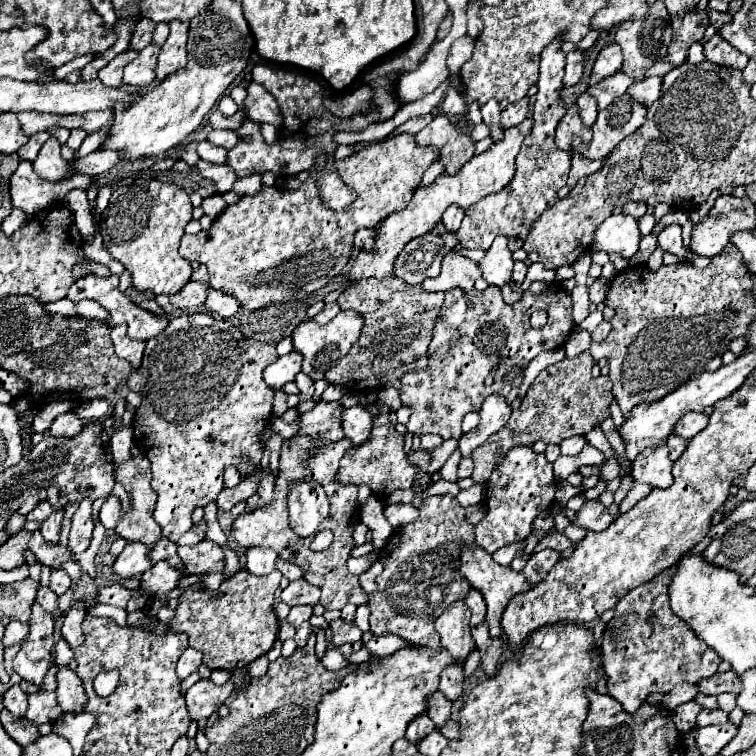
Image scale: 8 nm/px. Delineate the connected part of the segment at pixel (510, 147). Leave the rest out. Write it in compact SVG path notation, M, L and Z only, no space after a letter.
M526 118L524 122L520 122L516 128L508 128L504 130L504 138L500 142L494 142L486 152L474 156L464 168L460 168L456 174L440 174L432 184L428 186L418 186L414 190L412 202L396 212L390 214L390 218L380 224L378 234L376 234L376 248L374 252L362 252L356 256L352 270L350 270L350 278L352 280L360 280L360 278L388 278L394 274L394 260L396 256L402 252L402 248L416 236L422 236L426 232L430 232L436 222L442 218L444 210L454 202L460 208L468 208L470 204L478 202L482 196L492 194L492 192L500 192L504 186L508 186L514 178L516 166L514 160L520 152L520 146L524 142L524 138L530 134L532 130L532 118Z

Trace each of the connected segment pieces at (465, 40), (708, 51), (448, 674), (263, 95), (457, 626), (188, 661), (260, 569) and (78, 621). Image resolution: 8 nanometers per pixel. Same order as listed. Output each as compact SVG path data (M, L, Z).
M462 36L460 40L454 42L454 46L448 54L448 70L452 76L458 74L462 64L472 58L472 50L474 50L474 40L470 36Z
M712 36L706 44L704 44L704 56L706 60L718 64L718 66L726 66L726 68L738 68L742 70L748 64L748 56L744 56L742 52L738 52L730 42L726 42L722 36Z
M448 664L440 672L440 692L444 692L450 700L456 700L462 694L462 666L460 664Z
M250 82L246 90L248 90L248 98L246 98L248 118L254 120L254 122L258 122L258 124L268 122L268 124L274 124L276 128L280 128L284 122L282 122L280 108L278 108L276 100L272 98L272 94L268 94L256 82Z
M462 600L448 606L438 618L436 618L436 630L440 634L440 646L452 654L456 662L466 662L468 654L476 648L472 636L470 636L470 610Z
M186 648L184 654L178 660L178 666L176 666L178 678L186 680L192 672L196 672L196 668L200 666L200 662L202 662L202 654L198 650L194 650L194 648Z
M250 548L246 550L246 568L248 572L256 574L256 576L264 576L264 574L270 574L274 568L276 568L276 554L268 548Z
M84 600L74 602L72 608L64 616L62 636L70 644L72 650L84 642L84 634L82 634L82 620L84 620L84 616L86 616L86 604L84 604Z

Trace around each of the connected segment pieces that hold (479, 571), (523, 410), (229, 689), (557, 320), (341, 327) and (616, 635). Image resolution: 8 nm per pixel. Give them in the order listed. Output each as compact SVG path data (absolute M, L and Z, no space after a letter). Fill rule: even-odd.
M472 544L472 546L464 546L462 552L462 566L460 566L460 574L470 582L472 588L476 588L478 592L482 592L486 606L488 606L488 614L486 614L486 624L490 626L490 638L500 638L502 636L502 610L506 608L506 604L510 602L512 596L526 592L530 588L530 584L524 580L524 576L520 572L514 572L510 568L504 568L496 562L492 562L492 556L488 552L484 552L480 546Z
M582 352L578 354L578 358L572 360L564 358L562 362L556 362L544 372L540 372L536 382L528 388L520 408L512 412L508 424L472 452L474 460L472 480L476 484L486 484L496 466L496 458L500 458L510 448L532 446L538 440L544 440L546 444L560 444L570 436L586 436L592 428L598 428L602 420L610 416L610 404L614 396L610 378L608 376L592 378L590 374L592 366L594 366L592 356L588 352ZM566 362L572 364L566 366Z
M244 670L232 672L230 680L224 686L216 686L210 680L198 680L192 688L188 688L184 698L186 698L190 718L192 720L208 718L214 710L218 710L228 700L228 696L238 688L242 674Z
M534 282L516 304L506 304L496 286L488 286L482 292L448 290L428 348L428 368L402 378L400 398L404 406L412 408L406 424L408 432L440 434L444 440L460 438L460 424L466 412L480 410L488 394L508 396L512 388L520 386L522 374L514 382L502 384L502 376L512 366L526 368L542 350L560 346L572 328L572 296L560 282ZM536 310L548 312L548 324L540 330L528 324L530 314Z
M342 310L336 318L332 318L328 324L320 326L314 320L306 320L302 322L294 332L292 332L292 340L294 340L294 350L300 352L304 356L302 362L302 372L308 374L312 380L320 380L324 378L324 374L338 364L340 358L344 358L348 354L348 350L358 342L362 332L362 316L354 310Z
M672 566L664 572L660 572L656 578L652 578L648 584L642 584L634 590L630 590L624 598L618 600L614 606L614 618L606 624L604 636L602 636L602 664L604 672L608 674L608 694L616 698L626 712L636 712L636 708L648 698L652 692L670 692L680 682L692 682L696 684L700 678L708 678L718 670L718 664L722 662L714 650L708 650L708 646L696 638L694 630L678 618L670 610L668 602L668 588L676 574L678 566Z

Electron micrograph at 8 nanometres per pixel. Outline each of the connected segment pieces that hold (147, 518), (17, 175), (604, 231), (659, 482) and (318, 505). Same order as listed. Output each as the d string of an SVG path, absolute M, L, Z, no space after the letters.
M142 454L142 456L136 456L136 458L128 458L124 464L122 462L114 462L114 480L118 484L122 484L124 490L130 494L130 508L120 516L114 532L118 536L122 536L124 540L128 540L128 542L144 542L148 546L148 560L150 562L164 560L172 568L184 570L182 568L182 560L178 558L177 545L160 534L160 526L152 518L152 512L154 512L154 506L156 506L156 492L150 486L150 480L152 480L150 460Z
M22 160L10 178L12 206L24 210L26 214L38 214L40 210L46 210L48 206L62 202L64 196L74 188L74 184L76 184L76 188L88 190L90 178L74 176L68 180L62 180L62 184L46 182L40 176L36 176L30 162Z
M612 214L594 230L594 240L590 244L590 252L604 250L608 254L616 252L622 258L630 260L638 250L640 234L638 234L638 220L628 214Z
M668 444L650 446L632 462L632 478L646 482L652 488L668 488L672 484L672 460L668 456Z
M292 482L288 490L290 526L300 536L314 536L320 522L328 516L328 498L318 482Z

